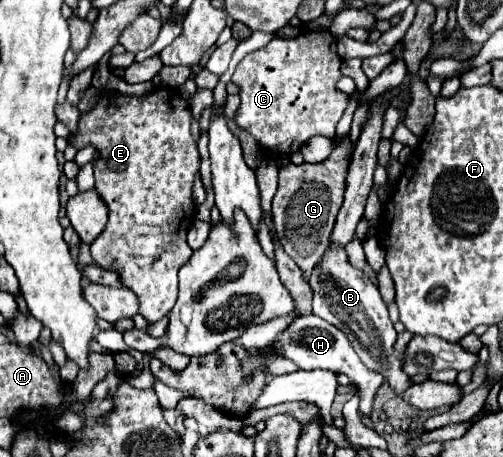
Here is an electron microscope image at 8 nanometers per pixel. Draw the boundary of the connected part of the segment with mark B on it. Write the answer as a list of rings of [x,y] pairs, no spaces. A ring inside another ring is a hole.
[[[331,244],[323,260],[317,264],[317,270],[319,270],[319,282],[315,282],[315,276],[309,276],[309,286],[313,290],[313,314],[341,328],[341,332],[349,336],[349,342],[353,344],[363,364],[383,374],[389,386],[393,386],[397,394],[403,394],[411,382],[409,382],[409,376],[401,370],[403,360],[397,358],[393,352],[397,332],[389,320],[387,304],[381,300],[377,286],[361,270],[349,264],[349,258],[343,246]]]

